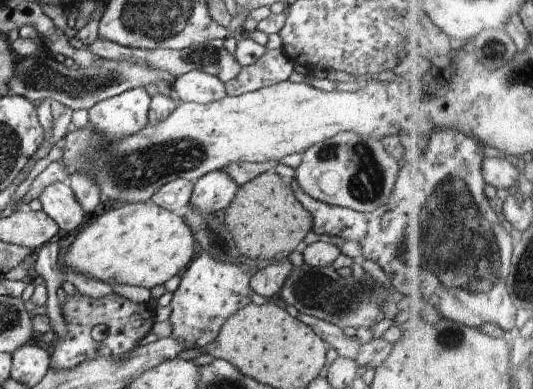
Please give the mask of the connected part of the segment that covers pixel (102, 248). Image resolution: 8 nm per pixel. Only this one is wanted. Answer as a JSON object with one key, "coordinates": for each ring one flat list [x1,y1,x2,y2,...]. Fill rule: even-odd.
{"coordinates":[[151,200,107,206,99,210,96,217,91,218,89,225,78,233,65,256,60,260,59,266,65,266,73,272,110,285,129,284,144,286,151,290,154,286,165,284,175,274,181,275,195,258,195,238,181,213,157,206]]}

